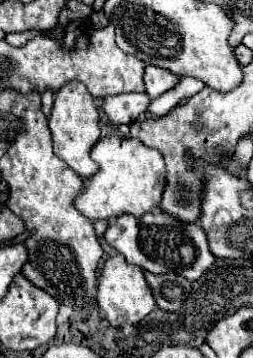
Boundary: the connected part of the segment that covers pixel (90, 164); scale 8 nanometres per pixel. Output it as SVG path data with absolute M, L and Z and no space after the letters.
M70 81L66 87L58 89L54 95L54 107L48 117L48 127L52 131L52 143L54 153L66 161L70 169L74 169L82 179L94 175L98 171L96 163L90 159L92 145L100 139L100 127L98 127L98 107L94 103L94 97L88 93L84 83Z

